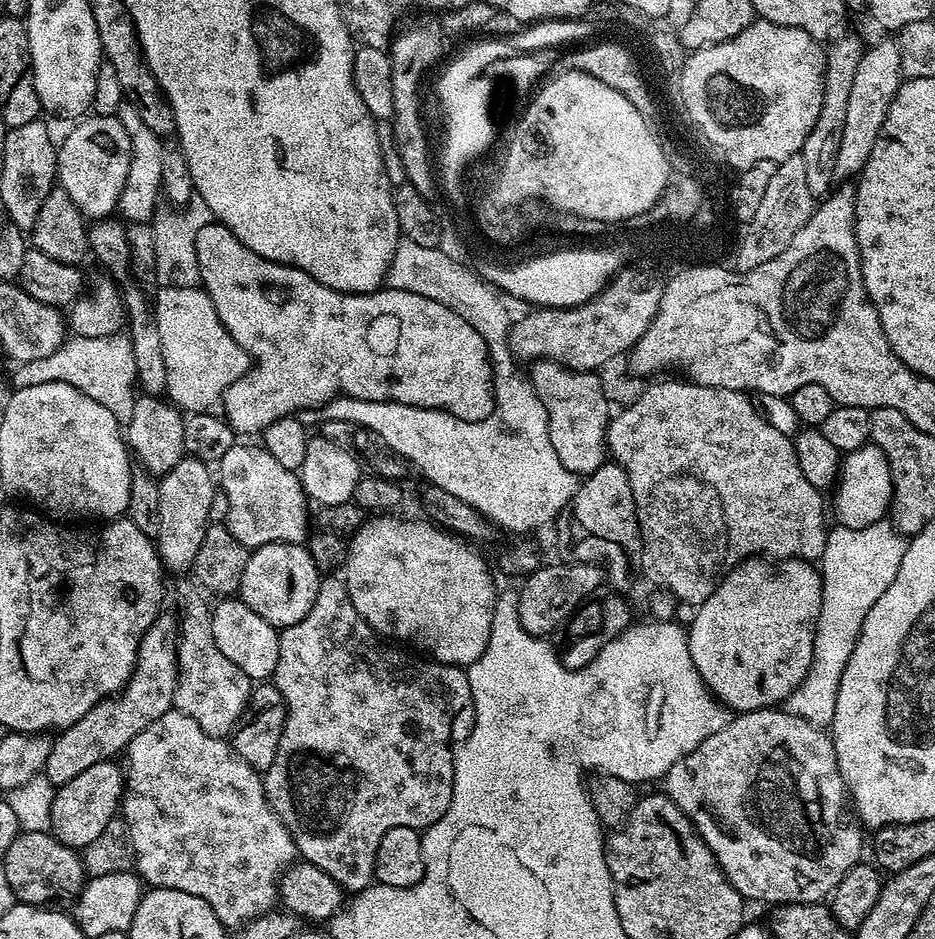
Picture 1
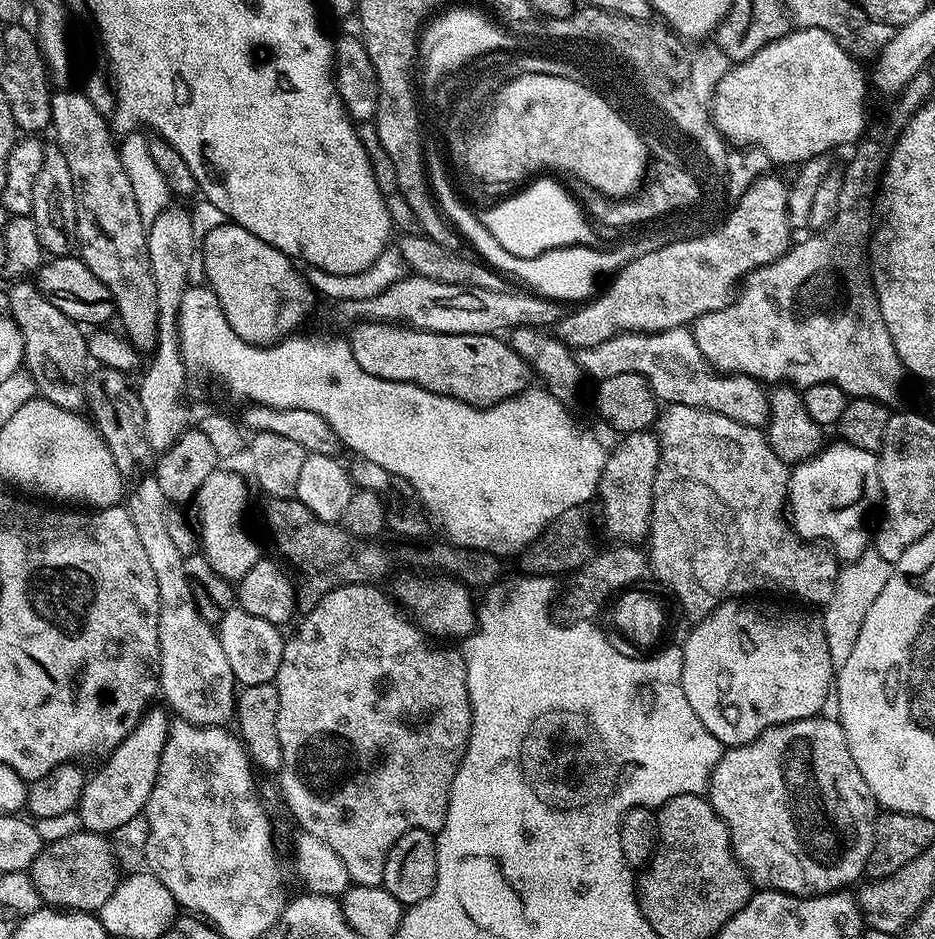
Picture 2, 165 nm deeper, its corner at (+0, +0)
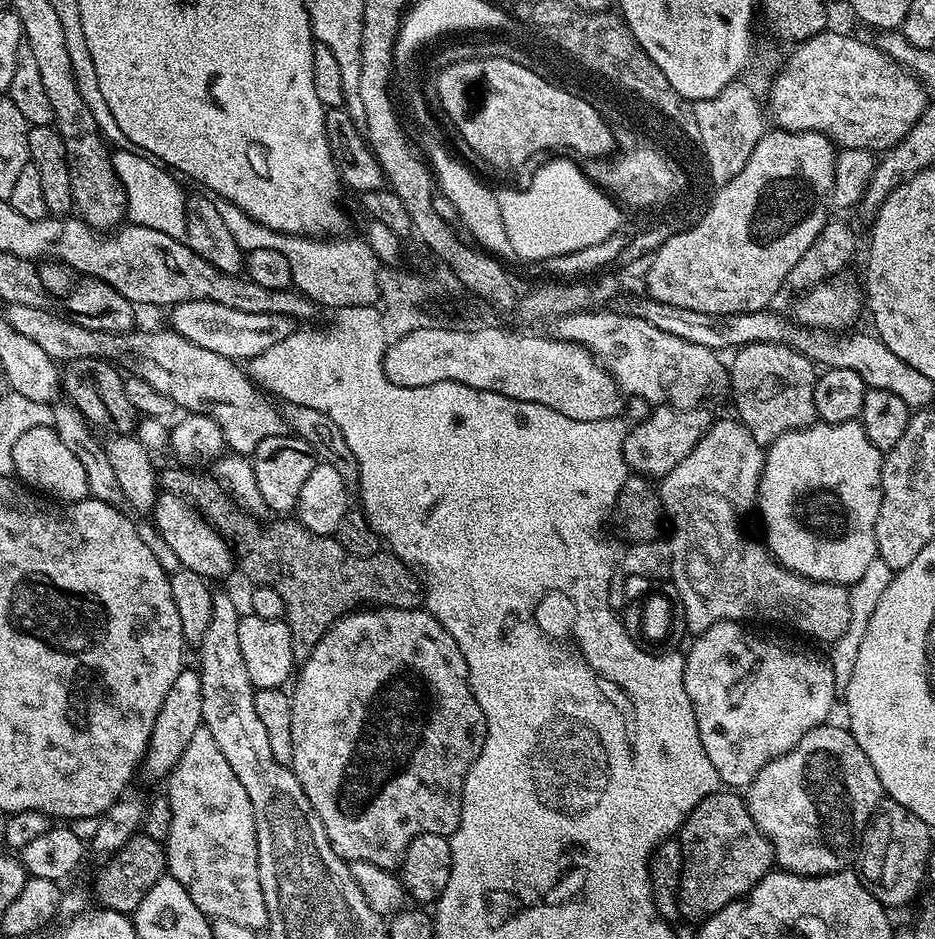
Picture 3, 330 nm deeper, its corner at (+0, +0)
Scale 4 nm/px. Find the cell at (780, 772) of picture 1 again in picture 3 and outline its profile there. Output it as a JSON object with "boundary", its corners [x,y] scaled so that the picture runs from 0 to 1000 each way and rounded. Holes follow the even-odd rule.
{"boundary":[[[882,769],[873,775],[866,776],[862,782],[858,782],[858,786],[844,801],[828,807],[819,816],[815,816],[815,820],[811,820],[811,824],[798,840],[800,865],[806,871],[811,884],[815,884],[817,891],[825,897],[829,919],[837,928],[848,929],[855,933],[882,933],[889,929],[904,928],[910,921],[907,919],[916,912],[916,902],[920,899],[920,889],[923,888],[924,881],[927,878],[929,881],[935,866],[942,859],[943,853],[947,851],[945,839],[941,835],[941,830],[939,829],[939,823],[935,820],[935,815],[930,813],[930,807],[926,807],[926,799],[922,799],[922,794],[918,794],[918,790],[912,786],[910,778],[906,774],[899,773],[897,775],[896,772],[890,770]]]}

